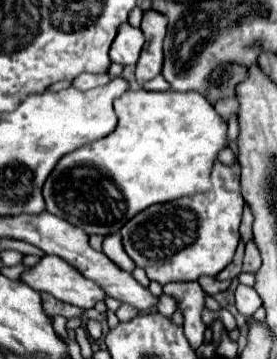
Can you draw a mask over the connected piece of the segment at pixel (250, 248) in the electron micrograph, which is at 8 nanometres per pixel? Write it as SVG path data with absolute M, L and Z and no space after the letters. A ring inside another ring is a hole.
M253 239L245 245L245 259L243 259L243 271L251 271L255 273L261 267L261 255L257 245L253 243Z

